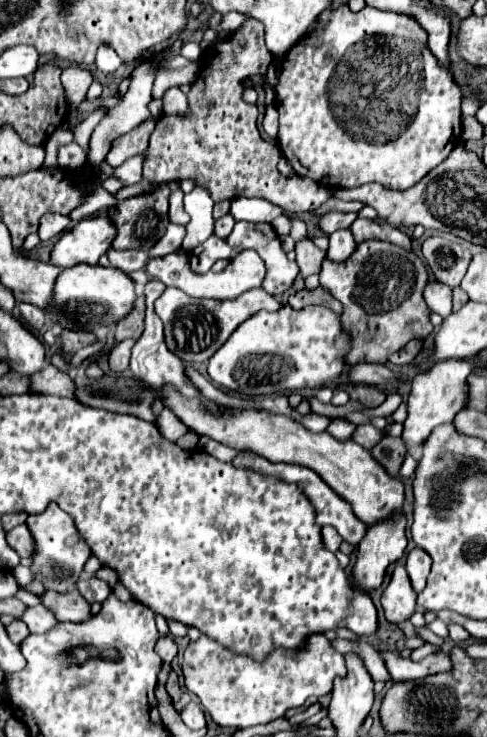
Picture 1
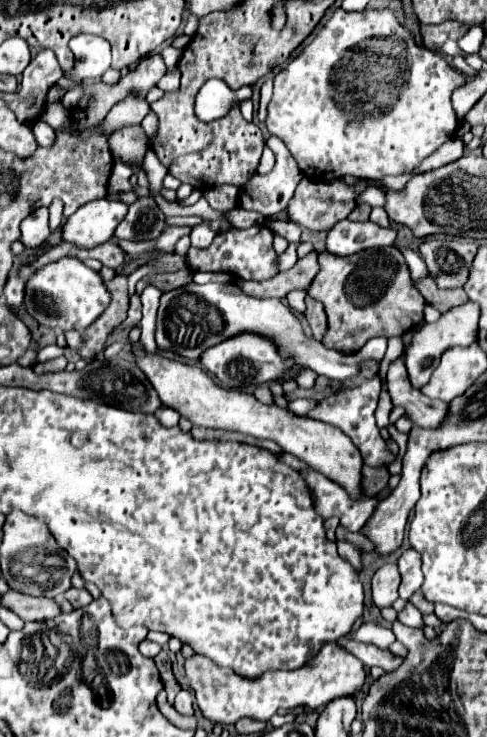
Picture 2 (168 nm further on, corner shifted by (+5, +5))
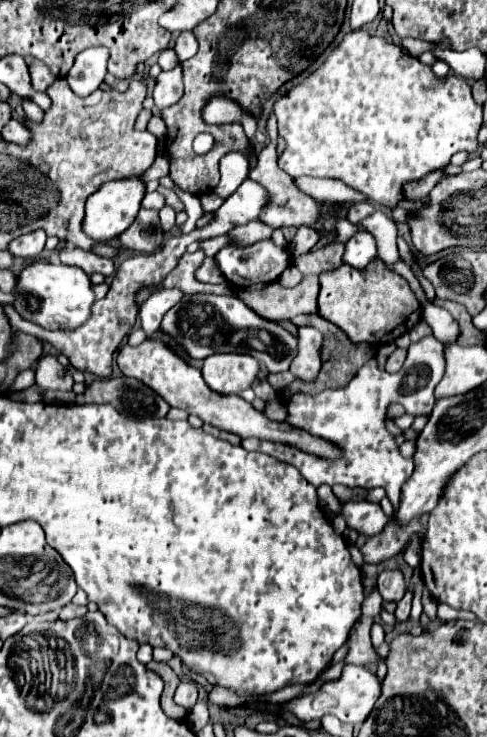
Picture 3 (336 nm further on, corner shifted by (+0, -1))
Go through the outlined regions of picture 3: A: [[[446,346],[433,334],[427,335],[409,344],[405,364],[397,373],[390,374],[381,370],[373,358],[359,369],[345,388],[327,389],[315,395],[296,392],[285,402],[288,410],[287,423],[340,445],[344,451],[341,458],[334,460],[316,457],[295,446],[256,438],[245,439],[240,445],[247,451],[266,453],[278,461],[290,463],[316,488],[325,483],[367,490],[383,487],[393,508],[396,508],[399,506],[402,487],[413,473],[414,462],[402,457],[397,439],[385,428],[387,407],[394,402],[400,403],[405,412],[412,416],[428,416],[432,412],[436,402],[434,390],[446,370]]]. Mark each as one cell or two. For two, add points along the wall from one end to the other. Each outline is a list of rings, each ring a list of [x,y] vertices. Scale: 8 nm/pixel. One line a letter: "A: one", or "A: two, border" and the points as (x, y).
A: one

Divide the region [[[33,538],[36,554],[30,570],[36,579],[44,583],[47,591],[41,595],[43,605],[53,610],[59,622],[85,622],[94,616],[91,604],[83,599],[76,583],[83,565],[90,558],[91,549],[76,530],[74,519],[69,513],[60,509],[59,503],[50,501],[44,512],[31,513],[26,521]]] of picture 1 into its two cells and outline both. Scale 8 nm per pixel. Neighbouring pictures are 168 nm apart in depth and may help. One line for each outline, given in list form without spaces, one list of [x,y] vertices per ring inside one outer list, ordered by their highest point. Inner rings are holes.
[[[50,501],[44,512],[31,513],[26,524],[35,538],[36,554],[30,570],[34,572],[36,579],[42,581],[47,590],[53,590],[55,593],[66,593],[74,589],[79,574],[84,569],[83,565],[92,554],[88,544],[80,537],[79,530],[76,530],[74,519],[60,509],[59,503]]]
[[[77,587],[66,593],[47,590],[41,597],[43,605],[53,610],[59,622],[85,622],[94,616],[92,603],[82,598]]]

